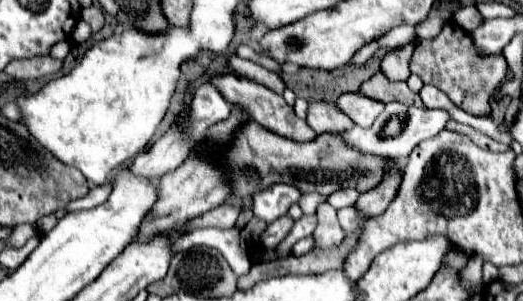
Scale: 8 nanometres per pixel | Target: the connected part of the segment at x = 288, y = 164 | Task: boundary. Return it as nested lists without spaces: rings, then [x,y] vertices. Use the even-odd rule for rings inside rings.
[[[247,121],[241,127],[221,163],[225,163],[225,171],[231,177],[233,193],[241,197],[263,191],[263,187],[269,187],[271,183],[291,183],[303,193],[319,191],[323,195],[331,195],[333,191],[345,187],[363,193],[377,187],[385,171],[389,169],[389,159],[379,155],[365,155],[363,151],[353,151],[353,147],[345,147],[345,143],[337,139],[337,135],[325,133],[309,143],[297,143],[267,131],[255,121]]]

